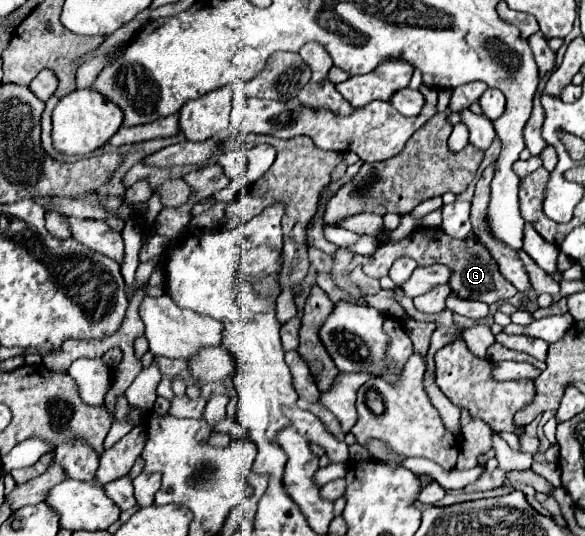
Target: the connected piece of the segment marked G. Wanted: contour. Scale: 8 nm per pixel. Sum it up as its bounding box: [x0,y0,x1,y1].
[362,228,516,304]

